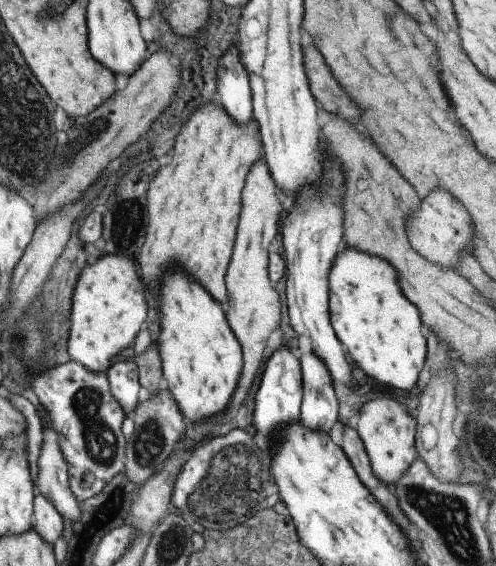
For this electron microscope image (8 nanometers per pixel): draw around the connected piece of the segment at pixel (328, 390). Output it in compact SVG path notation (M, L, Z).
M313 350L299 354L299 359L303 380L300 420L305 428L331 432L331 428L341 421L331 374Z

